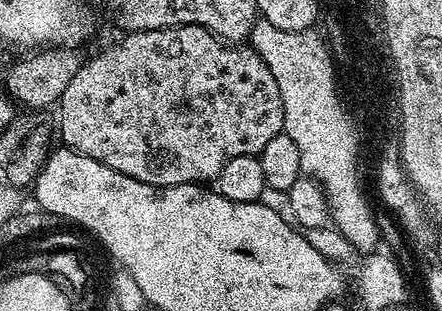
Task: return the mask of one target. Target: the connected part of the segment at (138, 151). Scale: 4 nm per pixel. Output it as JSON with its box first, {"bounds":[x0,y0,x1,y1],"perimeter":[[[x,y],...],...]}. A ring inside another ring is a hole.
{"bounds":[57,25,284,187],"perimeter":[[[201,25],[162,27],[156,31],[132,31],[122,37],[124,39],[120,43],[97,52],[91,60],[88,58],[83,61],[58,99],[57,135],[58,138],[63,138],[62,146],[68,147],[70,151],[76,151],[85,157],[93,157],[93,161],[101,161],[101,165],[109,165],[109,169],[117,169],[117,173],[125,173],[125,177],[145,181],[154,187],[168,187],[182,183],[207,185],[218,180],[221,169],[225,169],[225,165],[229,165],[233,157],[259,156],[261,149],[265,149],[268,141],[273,141],[273,137],[284,134],[281,89],[277,89],[277,81],[273,81],[273,73],[269,73],[269,65],[261,61],[254,47],[228,45],[219,36]]]}

